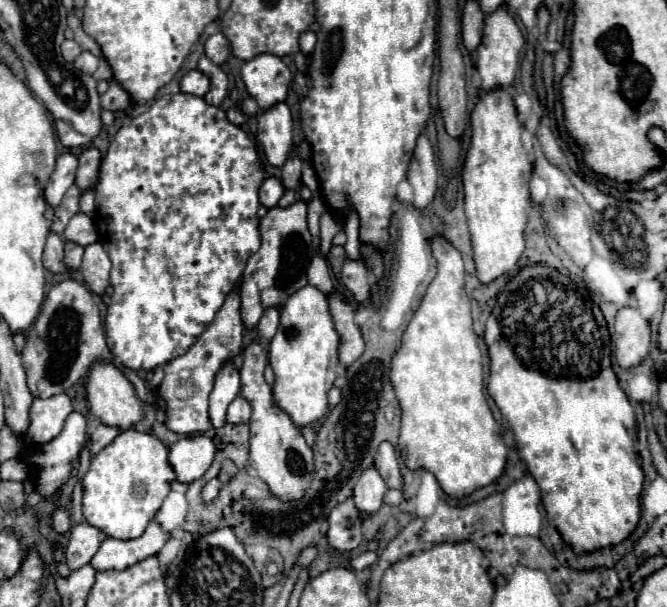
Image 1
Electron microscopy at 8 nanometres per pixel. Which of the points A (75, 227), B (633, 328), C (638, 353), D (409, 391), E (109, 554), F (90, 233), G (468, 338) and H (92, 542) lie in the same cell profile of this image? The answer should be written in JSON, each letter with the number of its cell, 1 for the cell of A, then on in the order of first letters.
{"A":1,"B":2,"C":2,"D":3,"E":4,"F":1,"G":3,"H":5}

